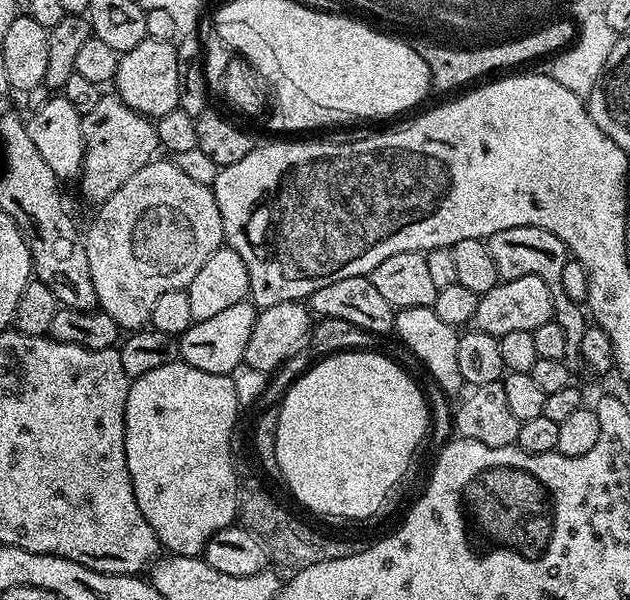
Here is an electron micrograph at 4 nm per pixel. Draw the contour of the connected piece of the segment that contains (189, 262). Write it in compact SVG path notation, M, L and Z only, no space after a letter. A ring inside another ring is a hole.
M154 161L143 165L143 169L139 169L139 173L135 173L135 177L123 181L123 185L119 185L119 189L115 189L115 193L111 193L111 197L107 197L107 201L100 204L96 211L97 216L94 217L89 232L86 230L83 235L87 249L87 265L91 269L91 285L95 285L97 307L105 311L107 317L111 317L111 321L117 323L118 328L129 333L140 331L149 323L151 313L155 309L155 301L159 301L159 297L163 297L163 293L171 293L171 289L186 290L190 281L195 277L195 273L199 273L199 269L203 269L207 257L211 257L211 253L215 253L215 249L222 246L225 238L223 221L219 213L219 205L213 196L213 188L199 185L199 181L187 177L187 173L183 173L183 169L179 169L176 162L173 161L169 161L169 163Z

